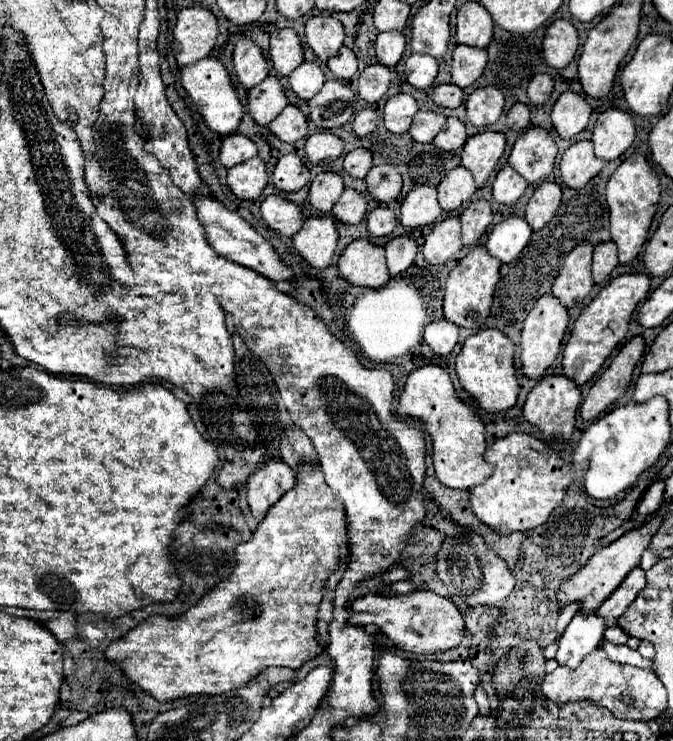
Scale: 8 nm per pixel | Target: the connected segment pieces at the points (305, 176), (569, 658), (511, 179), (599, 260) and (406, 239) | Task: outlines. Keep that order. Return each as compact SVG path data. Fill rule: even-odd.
M286 154L278 160L272 172L272 182L280 192L298 192L310 180L308 168L296 154Z
M578 612L560 638L556 660L560 666L576 668L586 654L596 650L604 638L606 622L600 614Z
M508 164L502 166L502 170L498 172L494 186L492 186L492 194L494 200L502 206L514 206L518 202L518 198L524 194L526 190L526 182L520 174L516 174Z
M602 242L594 246L594 258L592 258L592 276L596 284L602 284L610 272L618 266L618 252L614 242Z
M398 236L398 238L392 238L384 246L384 250L386 250L386 260L388 260L390 276L396 278L396 276L400 276L414 262L418 246L416 246L414 238L410 238L410 236Z

